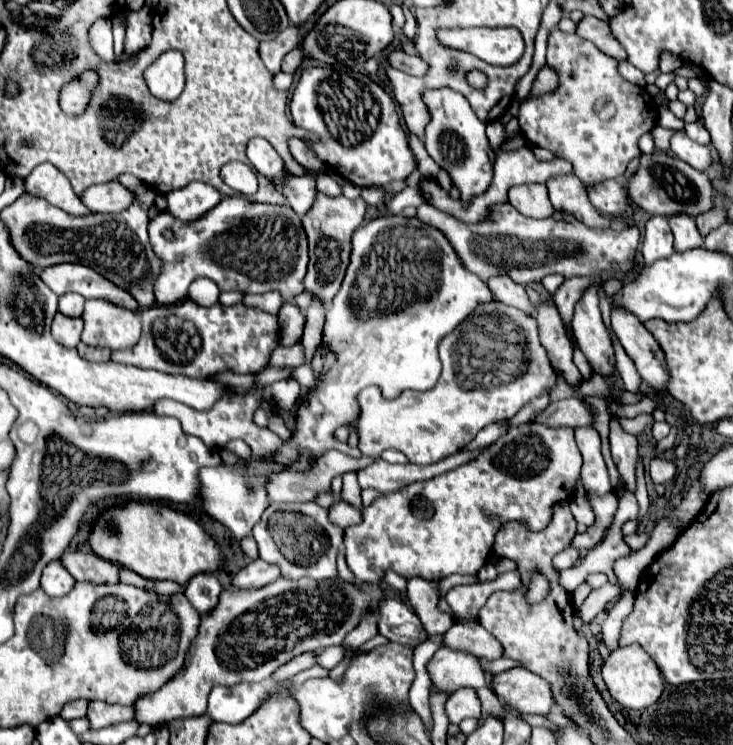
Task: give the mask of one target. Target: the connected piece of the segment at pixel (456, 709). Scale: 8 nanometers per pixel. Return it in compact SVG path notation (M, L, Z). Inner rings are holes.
M464 688L454 692L446 702L446 714L452 724L458 724L464 718L480 716L480 698L474 688Z

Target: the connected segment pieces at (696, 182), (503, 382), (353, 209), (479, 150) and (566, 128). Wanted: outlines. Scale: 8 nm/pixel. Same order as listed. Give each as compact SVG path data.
M666 152L642 154L638 170L626 180L626 188L628 188L628 198L652 216L670 216L676 212L686 212L690 216L696 216L710 210L714 196L712 184L704 172L694 170L692 166L684 164L682 160Z
M498 300L478 306L480 312L474 312L470 320L462 322L458 330L448 334L442 342L442 360L444 370L438 380L438 384L428 392L414 392L404 390L400 396L388 400L384 398L382 390L378 386L368 386L358 394L360 404L360 416L354 424L348 424L350 430L354 430L360 438L360 448L364 456L380 456L388 448L396 448L408 456L410 462L416 464L430 464L430 460L438 462L462 448L466 448L474 436L488 424L512 418L528 400L542 394L546 388L552 388L556 384L556 374L550 366L550 360L546 358L546 350L542 348L538 340L538 328L536 320L528 316L526 312L506 306Z
M318 192L310 212L302 216L302 226L306 230L310 248L310 264L308 274L304 278L304 288L320 296L324 302L332 302L332 298L340 290L346 266L350 262L350 236L362 224L364 212L366 212L364 200L348 200L346 196L330 198Z
M438 88L438 90L430 90L424 94L426 98L426 106L430 110L430 116L432 120L428 122L426 126L426 140L424 140L424 146L428 150L428 154L434 158L434 162L440 162L440 166L450 174L452 178L452 186L460 190L460 202L462 204L468 204L474 196L480 196L484 194L490 184L492 184L492 178L494 178L494 162L496 162L496 152L494 148L490 146L486 134L478 128L466 128L466 98L458 92L454 92L452 88Z
M550 32L548 66L558 74L558 88L526 98L520 104L518 122L522 136L534 146L548 148L558 158L568 160L586 186L622 176L630 160L640 156L640 136L656 126L656 102L652 96L648 106L646 90L620 76L618 60L576 34Z

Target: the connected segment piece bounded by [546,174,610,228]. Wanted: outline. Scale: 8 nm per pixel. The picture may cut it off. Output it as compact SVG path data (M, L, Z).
M562 174L562 176L552 176L548 182L548 192L550 192L550 202L556 210L574 214L580 222L586 226L610 226L610 218L602 216L588 200L584 184L574 176L574 174Z

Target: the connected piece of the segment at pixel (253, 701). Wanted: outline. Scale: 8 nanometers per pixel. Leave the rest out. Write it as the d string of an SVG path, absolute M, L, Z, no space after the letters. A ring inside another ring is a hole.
M242 682L242 686L234 688L216 686L210 692L208 716L214 722L240 724L246 718L250 718L266 700L268 700L268 690L264 688L264 684L250 686L248 682Z

